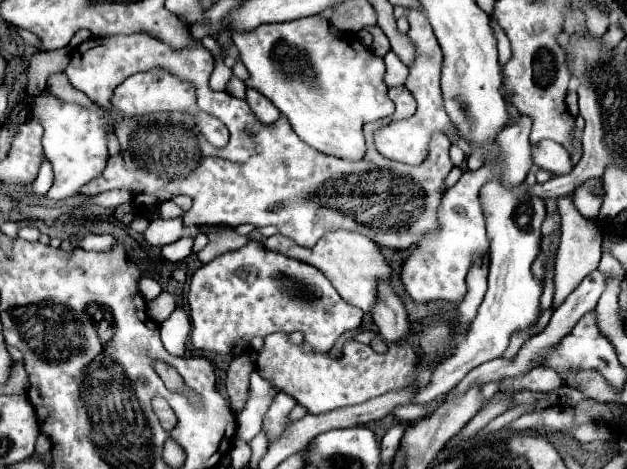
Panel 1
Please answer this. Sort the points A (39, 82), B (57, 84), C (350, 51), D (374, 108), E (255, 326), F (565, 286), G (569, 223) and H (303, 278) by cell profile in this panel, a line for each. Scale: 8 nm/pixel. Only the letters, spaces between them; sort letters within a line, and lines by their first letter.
A
B
C D
E H
F G

